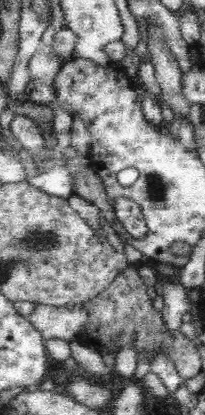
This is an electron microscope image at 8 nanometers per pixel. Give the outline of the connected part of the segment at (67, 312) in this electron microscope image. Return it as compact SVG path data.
M38 303L29 320L44 339L58 338L70 342L87 322L87 313L81 305L68 309L66 305L51 306Z

